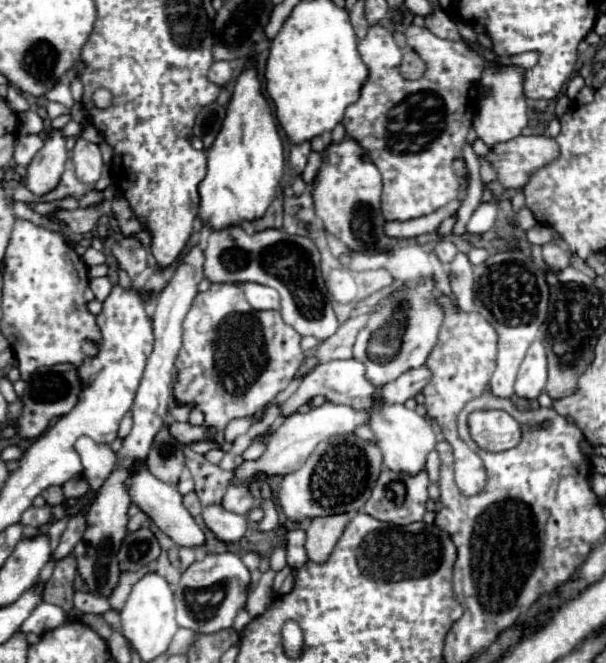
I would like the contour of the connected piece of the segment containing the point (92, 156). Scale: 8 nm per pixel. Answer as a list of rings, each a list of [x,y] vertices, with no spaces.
[[[79,138],[71,152],[71,160],[75,164],[75,174],[81,182],[95,184],[99,180],[103,170],[103,160],[101,160],[101,150],[97,144]]]

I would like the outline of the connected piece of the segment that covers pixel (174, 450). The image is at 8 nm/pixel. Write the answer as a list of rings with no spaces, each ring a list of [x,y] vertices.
[[[165,424],[153,440],[151,452],[147,456],[147,470],[161,482],[177,484],[183,466],[185,466],[183,446],[171,436],[169,426]]]

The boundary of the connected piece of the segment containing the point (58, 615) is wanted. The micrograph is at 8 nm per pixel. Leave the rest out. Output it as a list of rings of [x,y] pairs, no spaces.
[[[43,602],[43,604],[39,604],[39,606],[33,610],[33,614],[23,622],[21,632],[27,632],[27,634],[29,634],[29,632],[43,634],[43,632],[47,632],[47,630],[53,630],[53,628],[61,626],[61,624],[65,622],[65,618],[67,618],[67,614],[65,614],[59,606]]]

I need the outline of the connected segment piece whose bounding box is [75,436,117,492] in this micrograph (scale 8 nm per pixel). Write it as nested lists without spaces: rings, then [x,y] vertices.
[[[85,436],[77,440],[75,448],[81,456],[81,462],[85,468],[85,478],[89,482],[91,490],[97,492],[101,488],[101,484],[105,482],[105,478],[113,472],[117,454],[109,446],[95,444],[91,438],[85,438]]]

